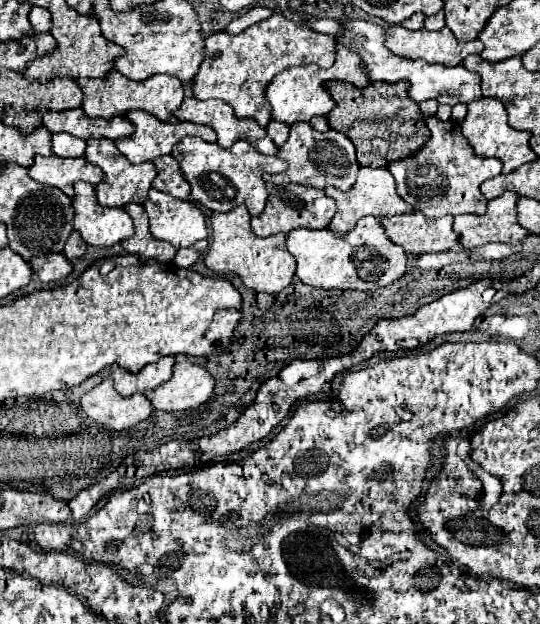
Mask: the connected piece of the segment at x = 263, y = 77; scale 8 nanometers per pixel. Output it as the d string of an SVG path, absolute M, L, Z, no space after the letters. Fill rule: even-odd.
M273 14L271 18L245 28L241 34L227 34L227 32L211 34L205 40L205 60L193 78L193 94L199 100L219 98L227 102L229 106L233 106L237 118L255 118L265 128L271 120L271 108L265 102L263 92L265 92L267 82L271 82L275 74L291 66L301 66L301 64L319 64L321 68L331 68L333 62L335 62L335 38L333 36L313 32L297 22L287 20L283 14Z

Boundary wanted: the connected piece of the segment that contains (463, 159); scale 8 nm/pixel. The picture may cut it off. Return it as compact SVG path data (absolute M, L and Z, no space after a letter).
M435 116L425 120L427 128L431 130L431 138L429 142L425 142L419 150L415 150L415 154L411 154L411 158L403 158L399 162L391 162L391 166L387 166L387 170L393 174L395 182L397 182L397 192L399 196L411 204L415 210L421 210L427 218L441 218L441 216L457 216L457 214L485 214L487 210L487 198L479 192L481 182L485 182L487 178L495 178L501 174L501 162L497 158L479 158L471 144L467 142L467 138L461 134L461 126L455 120L437 120Z

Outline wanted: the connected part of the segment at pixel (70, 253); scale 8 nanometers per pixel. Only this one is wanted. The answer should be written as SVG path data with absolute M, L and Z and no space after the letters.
M71 232L71 236L69 236L67 242L65 242L63 254L65 254L65 258L73 260L73 258L83 256L83 254L85 254L85 248L87 248L87 244L83 242L83 238L81 238L77 232Z

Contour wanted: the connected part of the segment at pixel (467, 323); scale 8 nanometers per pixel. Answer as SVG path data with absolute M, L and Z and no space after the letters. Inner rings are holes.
M475 280L471 286L463 288L463 290L455 290L431 304L425 304L421 306L415 314L411 316L403 316L403 318L393 318L393 320L385 320L381 318L379 322L375 322L375 326L371 328L370 332L367 332L363 337L361 343L341 356L341 370L347 370L351 368L353 364L359 364L363 360L369 360L375 352L397 352L403 348L405 342L409 340L417 340L419 344L427 344L431 338L435 336L441 336L441 334L449 334L449 332L465 332L473 326L473 320L477 316L481 316L485 312L485 308L489 304L483 302L481 294L487 286L493 286L491 280Z

